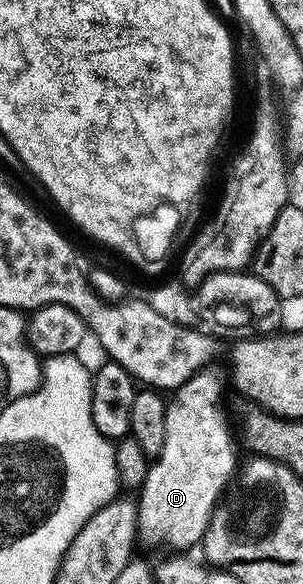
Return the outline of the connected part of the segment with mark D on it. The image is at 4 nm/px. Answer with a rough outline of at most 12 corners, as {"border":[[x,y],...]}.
{"border":[[223,380],[167,400],[137,496],[138,539],[187,550],[237,471]]}

